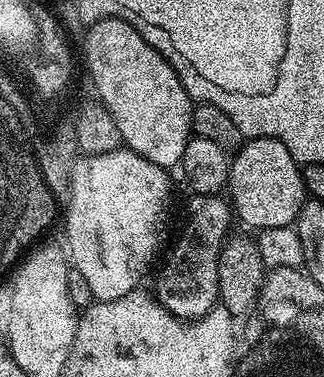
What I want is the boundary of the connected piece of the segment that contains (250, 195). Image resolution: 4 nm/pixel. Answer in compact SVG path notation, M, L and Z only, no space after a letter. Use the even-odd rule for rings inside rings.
M265 136L248 140L230 161L231 176L227 187L232 190L230 207L239 223L241 220L246 227L255 230L295 225L306 199L304 174L282 142Z

